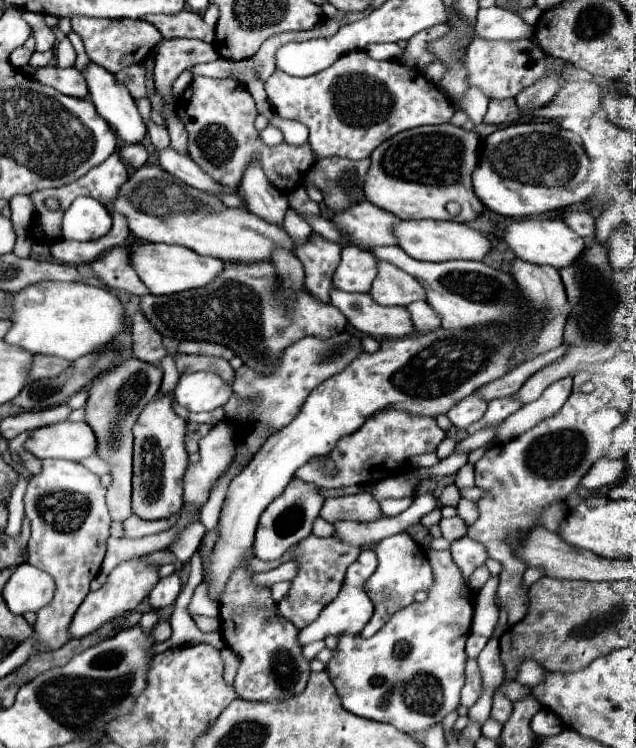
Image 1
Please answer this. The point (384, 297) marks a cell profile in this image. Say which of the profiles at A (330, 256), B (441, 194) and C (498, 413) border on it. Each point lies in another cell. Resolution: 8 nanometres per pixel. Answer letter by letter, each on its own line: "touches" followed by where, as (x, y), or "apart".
A: apart
B: apart
C: apart

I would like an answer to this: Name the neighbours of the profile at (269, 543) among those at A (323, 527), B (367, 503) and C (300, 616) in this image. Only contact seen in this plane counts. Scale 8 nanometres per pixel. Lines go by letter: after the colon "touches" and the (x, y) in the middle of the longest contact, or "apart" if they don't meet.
A: touches (312, 525)
B: touches (321, 507)
C: touches (303, 539)

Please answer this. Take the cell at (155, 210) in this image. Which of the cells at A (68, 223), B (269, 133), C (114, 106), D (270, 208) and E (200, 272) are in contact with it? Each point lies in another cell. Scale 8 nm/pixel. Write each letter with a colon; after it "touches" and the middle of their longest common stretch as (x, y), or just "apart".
A: touches (107, 211)
B: apart
C: apart
D: touches (262, 218)
E: touches (184, 247)

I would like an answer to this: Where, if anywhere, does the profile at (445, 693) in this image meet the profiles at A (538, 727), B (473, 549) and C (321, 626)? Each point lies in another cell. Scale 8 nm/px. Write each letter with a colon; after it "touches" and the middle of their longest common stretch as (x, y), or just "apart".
A: apart
B: touches (457, 566)
C: touches (348, 632)

